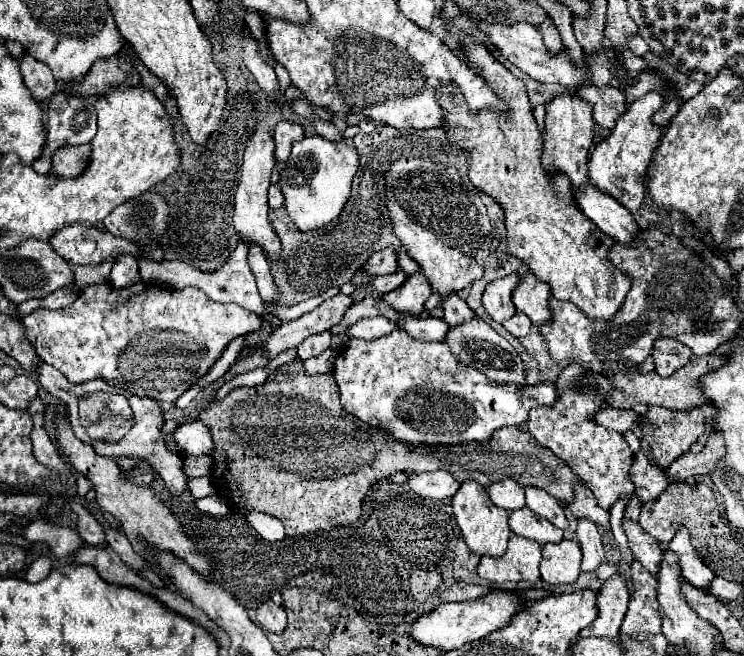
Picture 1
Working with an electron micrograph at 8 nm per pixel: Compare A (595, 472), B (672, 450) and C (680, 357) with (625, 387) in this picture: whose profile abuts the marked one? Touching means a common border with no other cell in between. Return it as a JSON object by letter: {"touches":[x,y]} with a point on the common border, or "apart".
{"A":{"touches":[612,387]},"B":{"touches":[674,411]},"C":{"touches":[673,371]}}

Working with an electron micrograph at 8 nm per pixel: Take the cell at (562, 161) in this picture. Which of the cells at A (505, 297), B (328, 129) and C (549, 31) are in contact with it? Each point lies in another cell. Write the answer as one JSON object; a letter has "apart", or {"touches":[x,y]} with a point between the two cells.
{"A":"apart","B":"apart","C":"apart"}

